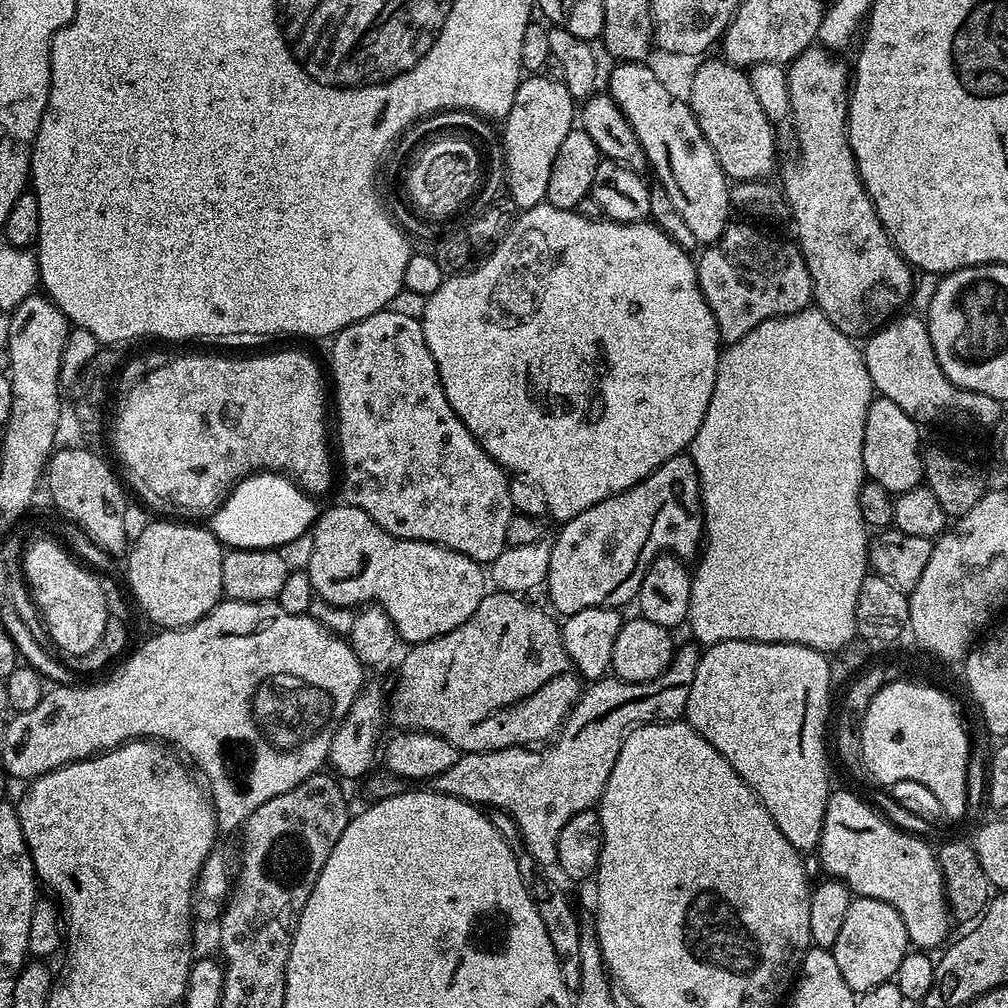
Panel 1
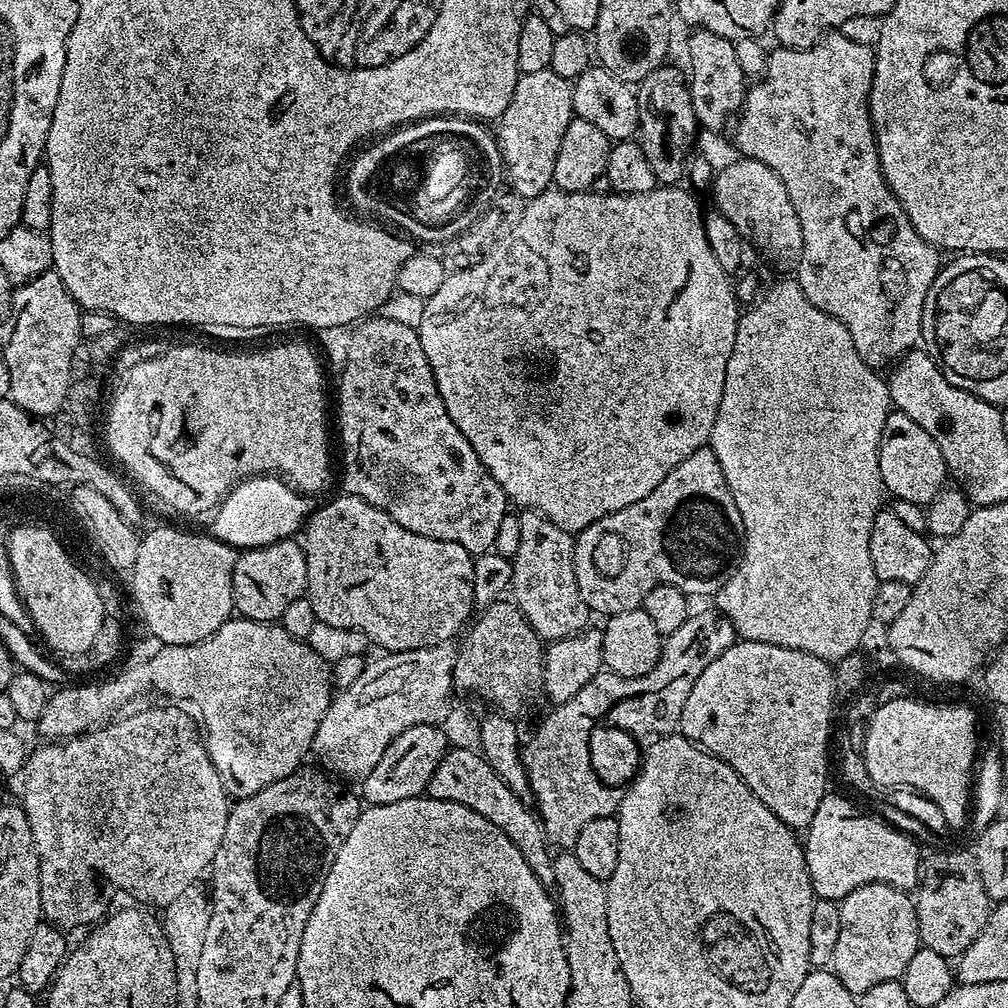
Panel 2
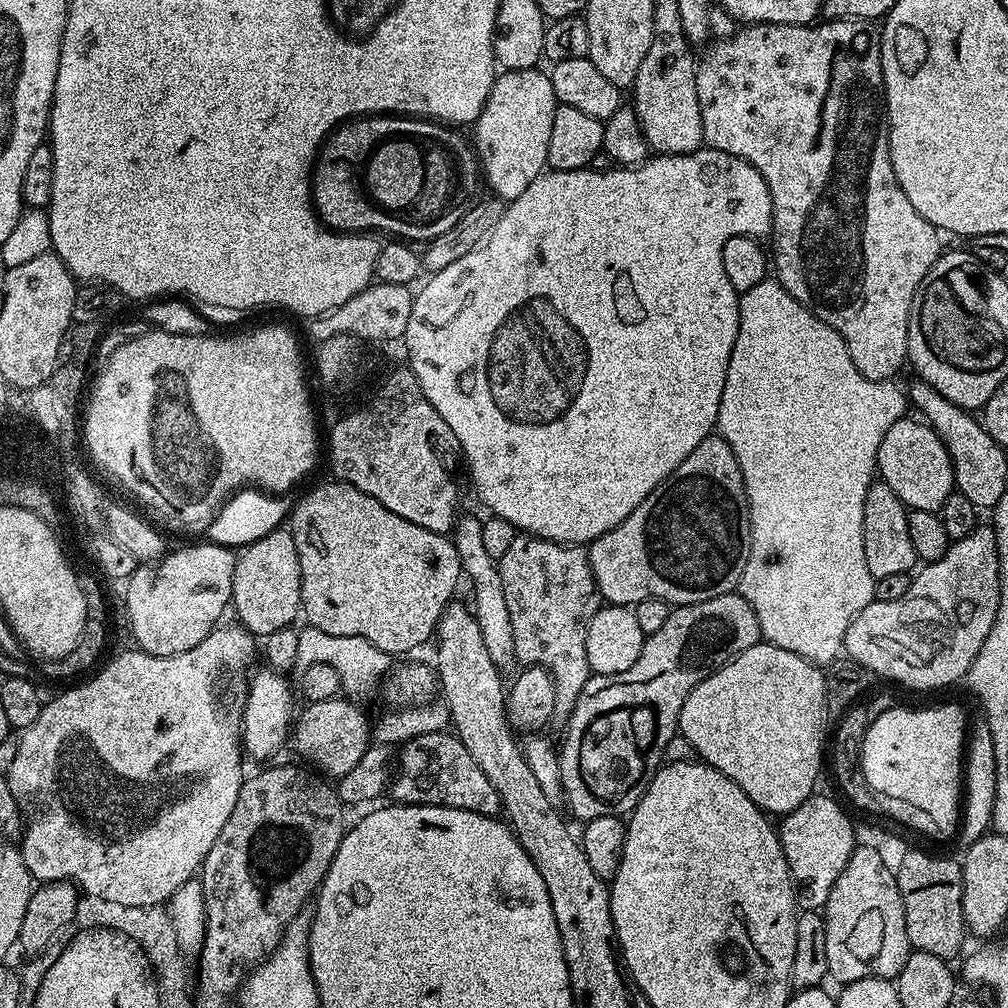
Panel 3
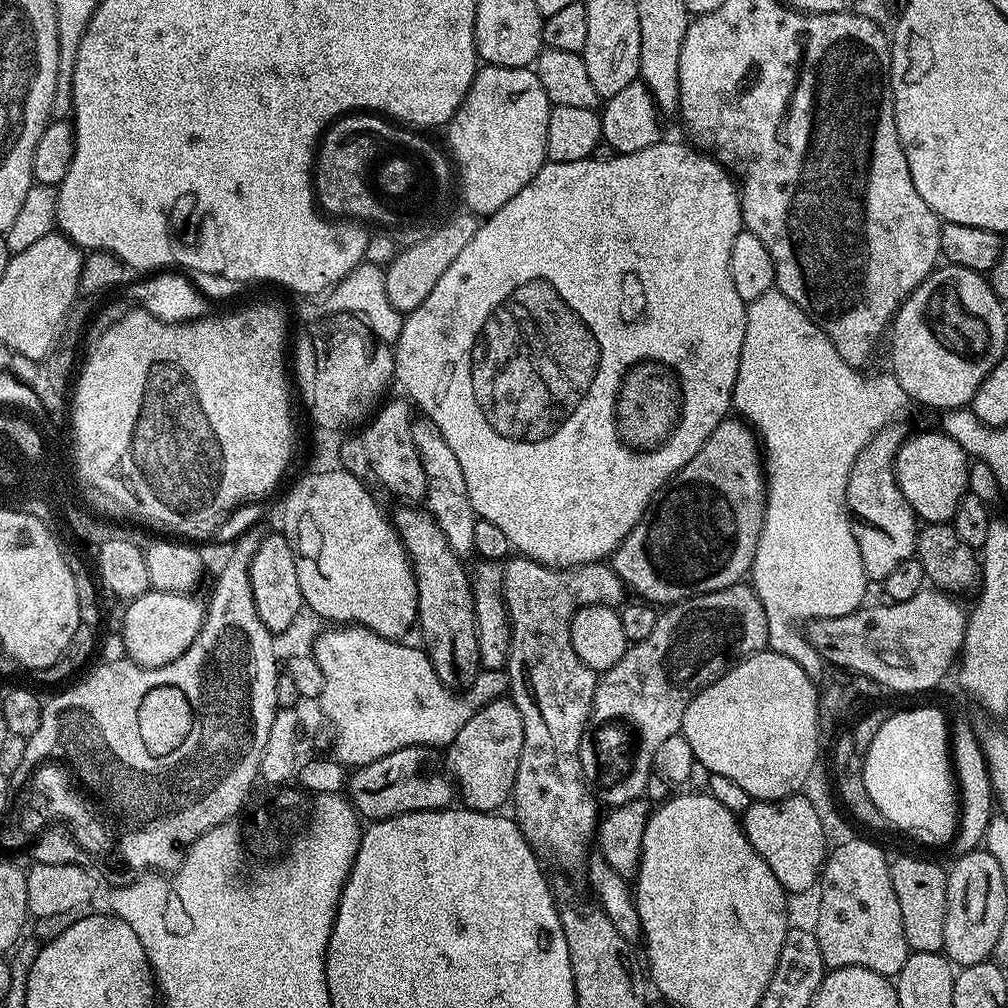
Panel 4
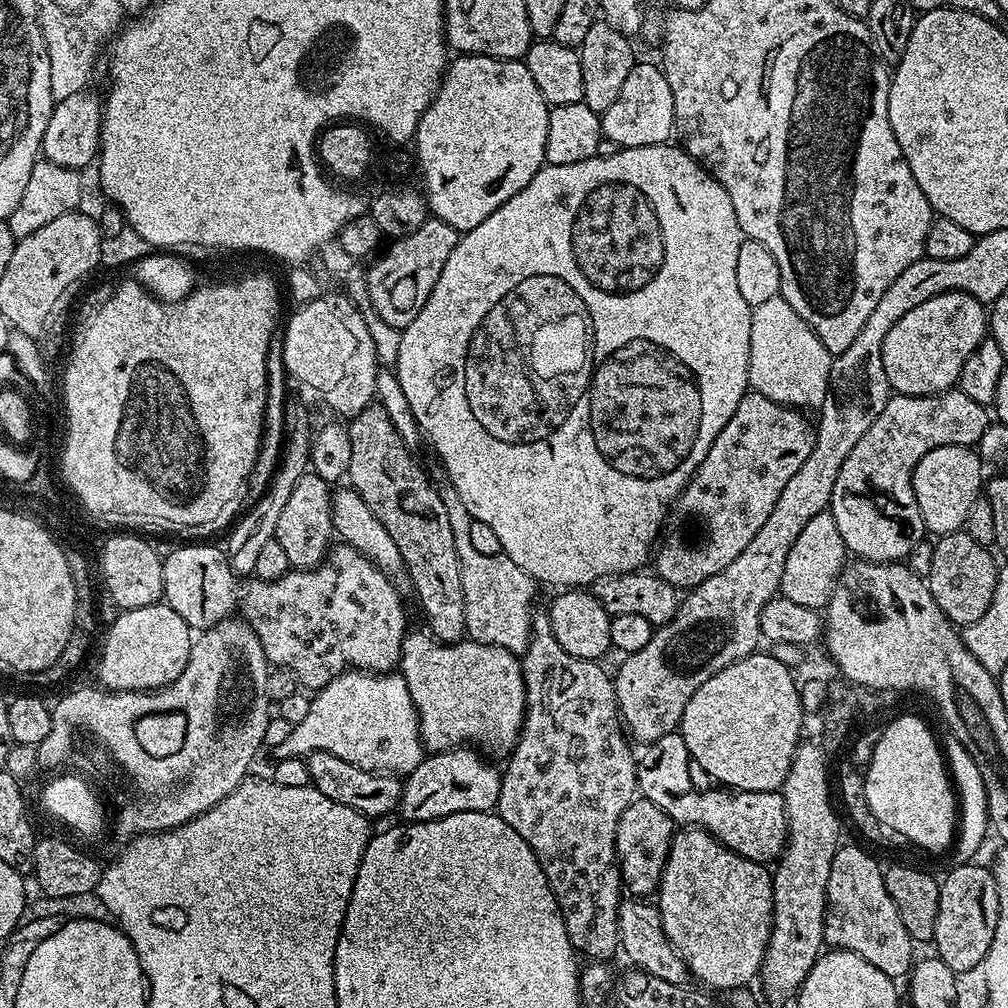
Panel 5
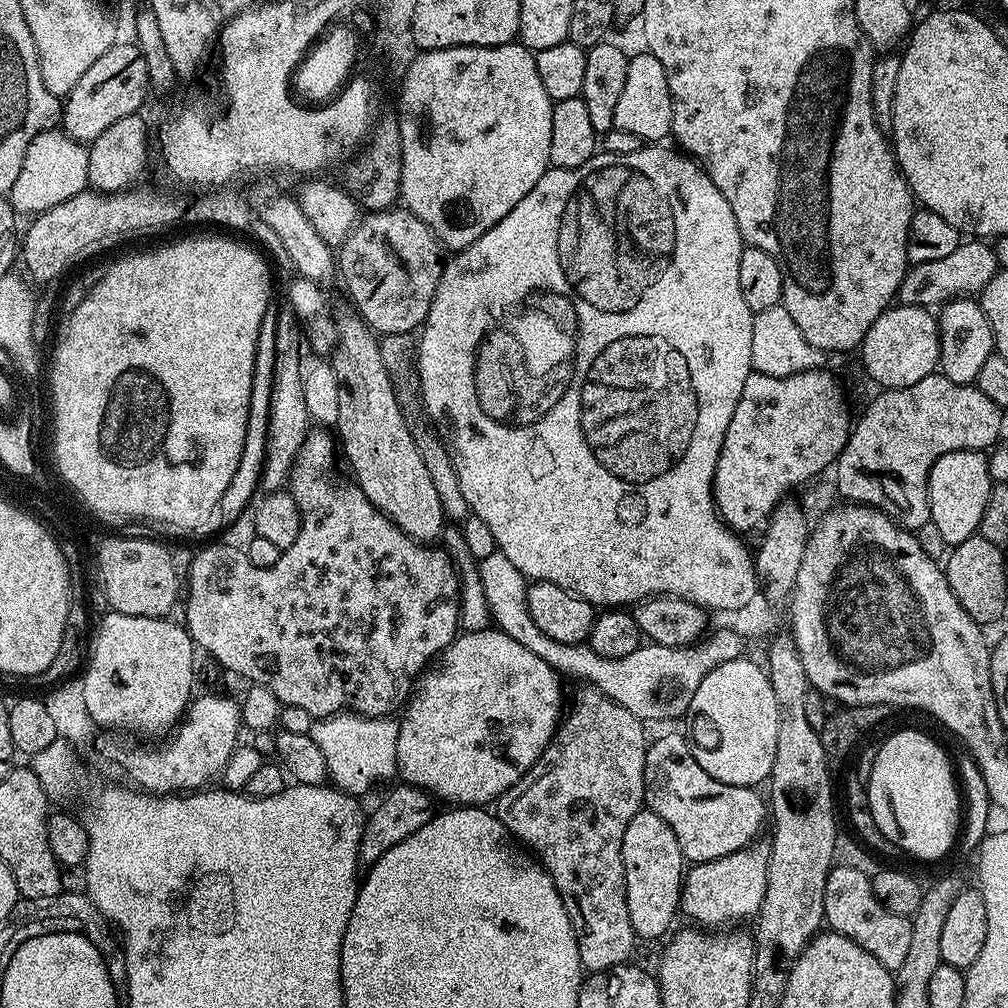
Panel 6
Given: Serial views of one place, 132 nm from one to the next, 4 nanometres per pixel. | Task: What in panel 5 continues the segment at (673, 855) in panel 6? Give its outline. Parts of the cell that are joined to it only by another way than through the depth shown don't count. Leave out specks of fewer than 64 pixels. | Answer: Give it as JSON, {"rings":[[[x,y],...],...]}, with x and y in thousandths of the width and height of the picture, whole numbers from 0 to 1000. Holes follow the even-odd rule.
{"rings":[[[632,792],[613,812],[611,824],[611,856],[615,859],[615,872],[618,880],[623,881],[628,890],[643,891],[655,880],[657,863],[663,853],[663,844],[667,838],[669,815],[649,796]]]}

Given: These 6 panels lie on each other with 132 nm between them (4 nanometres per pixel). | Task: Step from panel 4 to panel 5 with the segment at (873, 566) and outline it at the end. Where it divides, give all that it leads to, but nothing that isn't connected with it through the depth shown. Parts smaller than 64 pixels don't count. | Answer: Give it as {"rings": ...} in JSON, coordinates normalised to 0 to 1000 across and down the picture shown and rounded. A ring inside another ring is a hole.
{"rings":[[[951,387],[932,389],[926,393],[886,392],[879,399],[879,407],[875,407],[875,411],[871,411],[871,415],[867,415],[867,423],[863,423],[863,427],[859,427],[859,431],[855,431],[855,435],[851,435],[851,439],[847,441],[847,446],[843,446],[843,450],[839,450],[839,458],[835,458],[835,462],[831,466],[831,478],[827,478],[823,507],[827,518],[831,522],[831,530],[835,530],[835,534],[837,535],[838,545],[844,551],[846,548],[846,553],[860,556],[866,560],[884,560],[900,554],[903,546],[907,546],[907,542],[911,542],[911,538],[918,535],[919,532],[917,515],[911,506],[911,494],[907,494],[907,482],[905,481],[905,471],[911,462],[911,458],[915,458],[915,454],[919,454],[919,450],[923,450],[923,446],[927,446],[931,442],[942,442],[943,440],[949,440],[950,442],[971,441],[974,431],[980,425],[981,420],[981,406],[977,402],[966,399],[966,395],[958,395],[958,391],[954,391]]]}

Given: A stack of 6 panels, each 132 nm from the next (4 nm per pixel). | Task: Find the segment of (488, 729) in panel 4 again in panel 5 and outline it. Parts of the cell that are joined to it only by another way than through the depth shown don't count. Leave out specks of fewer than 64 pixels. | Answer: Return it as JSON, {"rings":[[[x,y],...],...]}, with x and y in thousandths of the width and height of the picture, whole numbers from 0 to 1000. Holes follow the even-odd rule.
{"rings":[[[453,740],[443,746],[422,749],[410,766],[400,771],[395,810],[398,814],[414,817],[438,813],[451,806],[486,806],[494,796],[497,763],[483,758],[471,741]]]}

